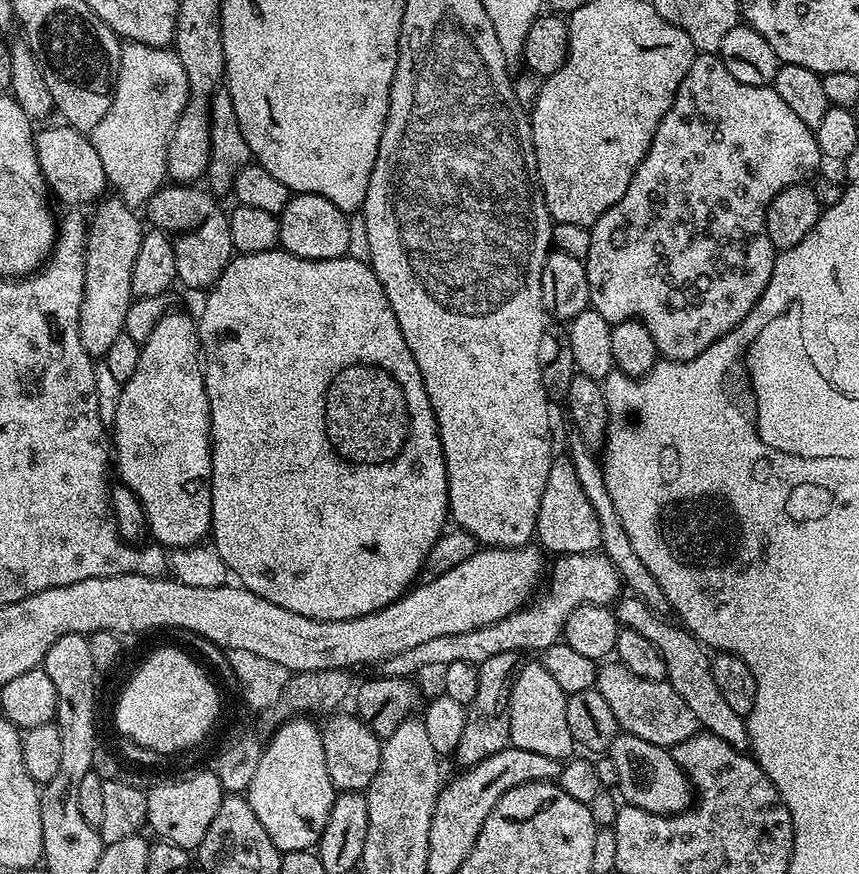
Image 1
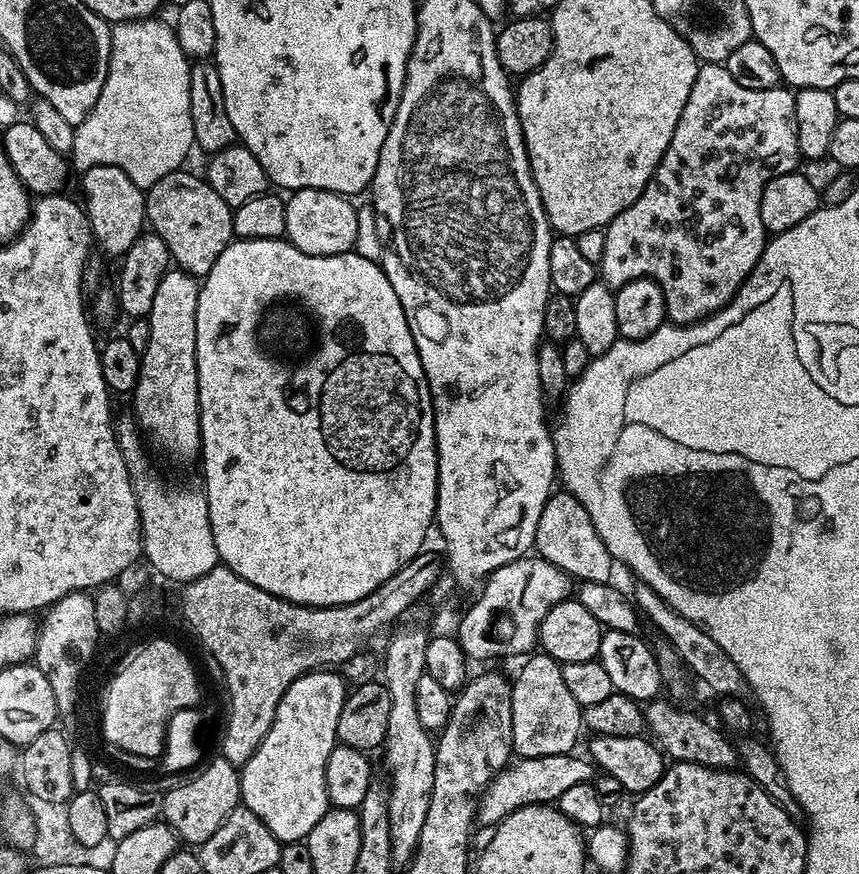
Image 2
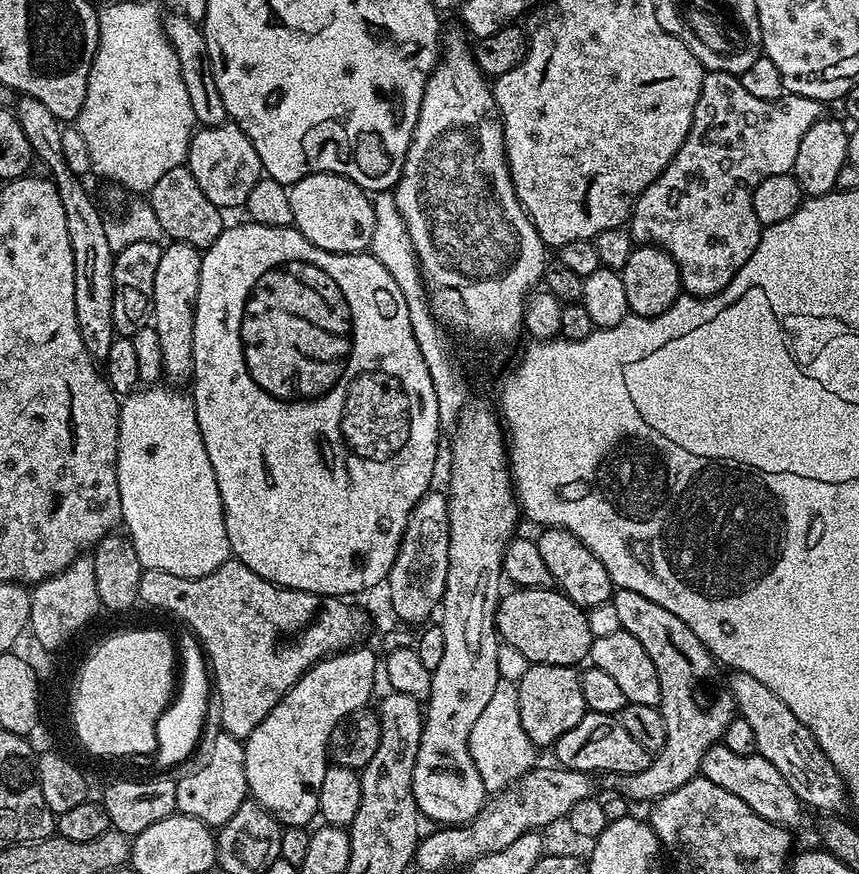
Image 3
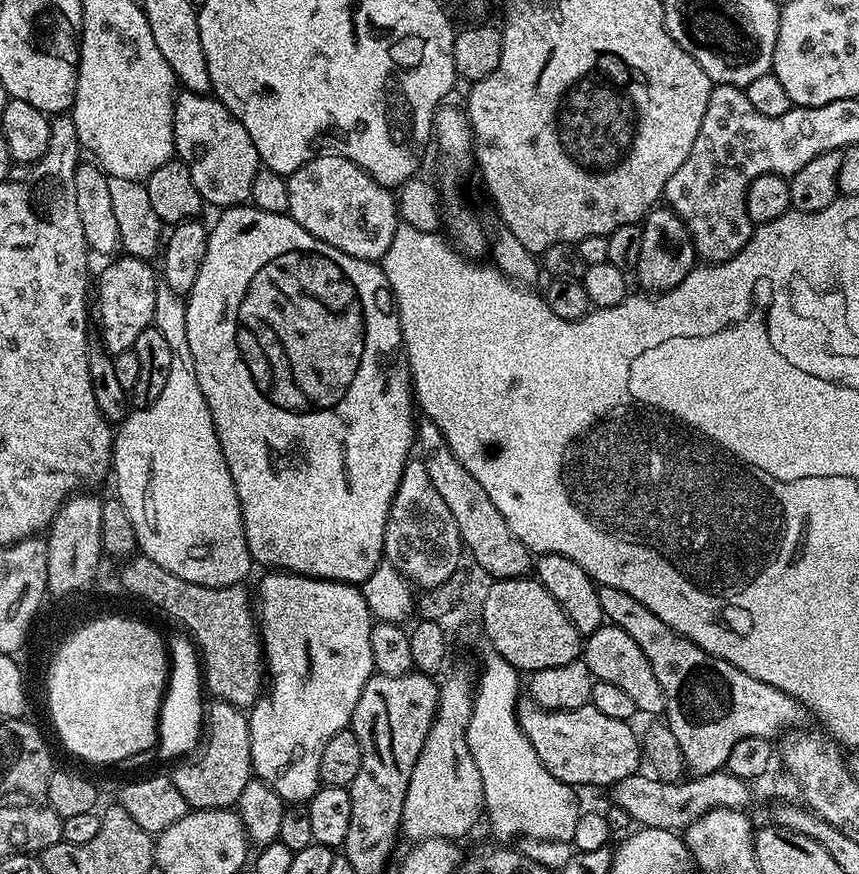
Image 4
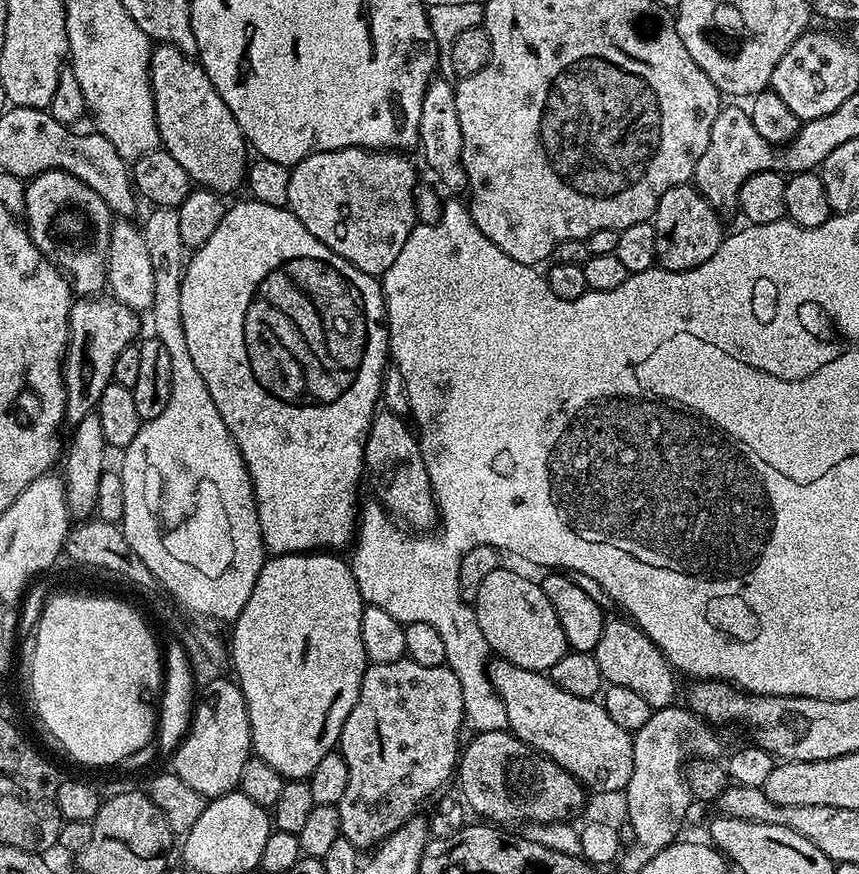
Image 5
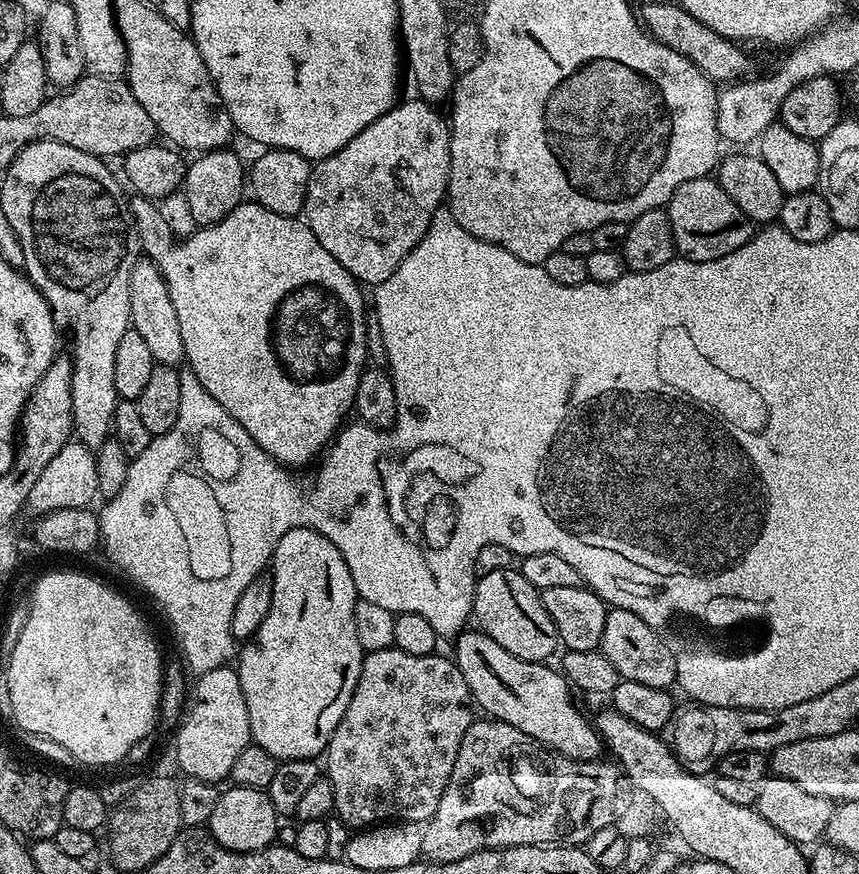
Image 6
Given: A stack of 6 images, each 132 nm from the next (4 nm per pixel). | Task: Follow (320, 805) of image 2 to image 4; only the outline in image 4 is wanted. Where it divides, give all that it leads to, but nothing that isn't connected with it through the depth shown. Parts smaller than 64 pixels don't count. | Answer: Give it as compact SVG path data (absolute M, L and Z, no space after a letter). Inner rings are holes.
M272 570L264 575L268 576L261 578L260 589L254 592L254 596L258 601L259 619L263 621L262 647L264 649L266 672L270 677L270 687L252 705L248 716L252 770L255 779L266 782L266 786L270 786L270 790L274 790L274 794L278 794L289 805L300 806L311 800L313 794L321 788L320 759L324 753L326 742L330 738L334 738L334 734L338 734L351 725L354 706L358 706L358 698L362 694L366 682L374 675L374 654L370 650L370 634L372 633L374 617L372 611L366 606L366 598L363 591L357 585L343 584L337 580L320 580L316 576L299 576L296 572L282 572L279 570Z

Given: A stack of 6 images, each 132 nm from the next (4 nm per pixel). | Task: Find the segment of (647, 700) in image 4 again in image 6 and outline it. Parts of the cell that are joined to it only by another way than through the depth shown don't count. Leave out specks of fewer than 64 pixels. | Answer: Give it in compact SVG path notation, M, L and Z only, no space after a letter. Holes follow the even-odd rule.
M609 607L599 651L610 658L610 666L618 670L621 680L642 682L642 686L666 689L671 689L676 684L676 663L667 639L646 626L646 622L638 618L638 614L630 614L630 610Z

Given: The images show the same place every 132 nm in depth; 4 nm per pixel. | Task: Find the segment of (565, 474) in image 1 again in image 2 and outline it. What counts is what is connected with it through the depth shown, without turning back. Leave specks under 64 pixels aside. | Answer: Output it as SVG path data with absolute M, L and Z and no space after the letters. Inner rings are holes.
M563 490L553 491L542 510L542 518L538 518L534 552L577 581L607 584L613 579L614 561L610 550L606 550L606 542L598 538L598 530L594 530L594 522L590 522L582 502Z

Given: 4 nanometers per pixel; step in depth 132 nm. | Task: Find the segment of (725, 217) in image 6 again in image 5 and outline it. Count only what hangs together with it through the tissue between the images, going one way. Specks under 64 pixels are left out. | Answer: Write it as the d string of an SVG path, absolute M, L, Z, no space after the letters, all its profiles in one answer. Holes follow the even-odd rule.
M691 183L666 190L658 202L656 215L650 221L654 226L656 264L666 270L685 272L714 258L726 235L726 227L720 220L723 220L721 213Z

